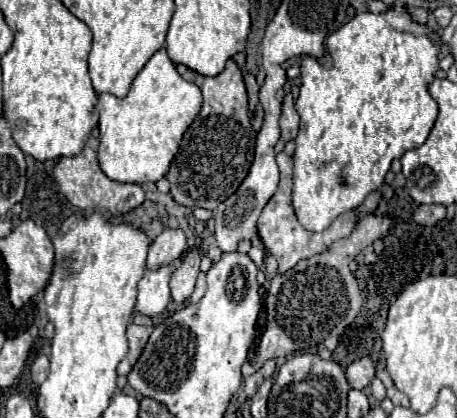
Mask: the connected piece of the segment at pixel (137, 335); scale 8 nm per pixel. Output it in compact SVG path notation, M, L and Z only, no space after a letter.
M134 323L128 325L126 335L128 335L130 351L128 351L128 355L122 359L122 363L118 365L118 373L120 373L120 375L128 375L128 373L130 373L130 369L134 367L134 363L136 363L138 357L142 355L144 347L146 347L146 343L148 343L148 337L150 337L150 333L154 331L154 327L156 327L156 325L134 325Z

